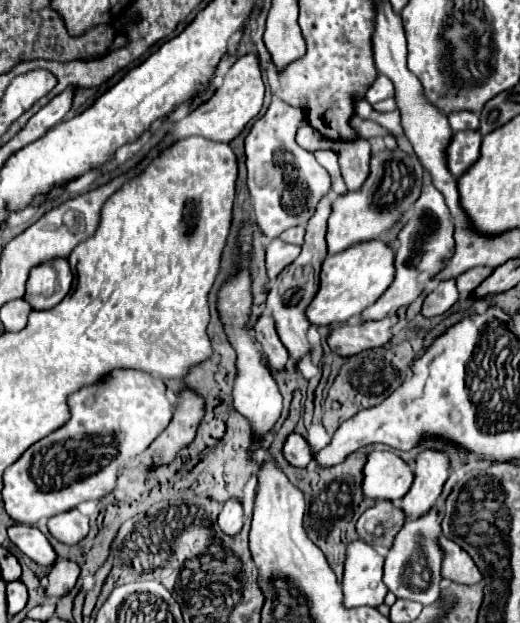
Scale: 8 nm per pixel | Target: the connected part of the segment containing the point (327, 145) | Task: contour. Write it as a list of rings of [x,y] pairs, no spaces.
[[[304,124],[302,128],[298,128],[298,134],[296,134],[296,142],[306,148],[308,152],[314,152],[319,149],[331,149],[334,142],[332,140],[326,140],[322,138],[316,130],[312,130],[308,124]]]

